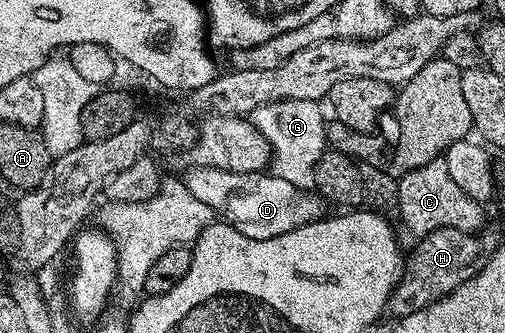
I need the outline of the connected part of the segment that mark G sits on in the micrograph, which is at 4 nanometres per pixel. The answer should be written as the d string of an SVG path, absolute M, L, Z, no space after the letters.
M289 99L259 105L251 114L251 122L266 137L272 150L271 169L274 176L285 179L302 189L311 189L315 183L318 159L326 152L326 122L322 104L315 100Z

